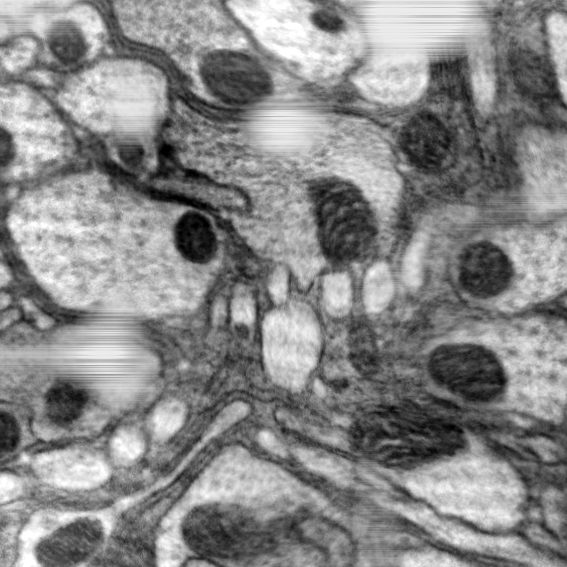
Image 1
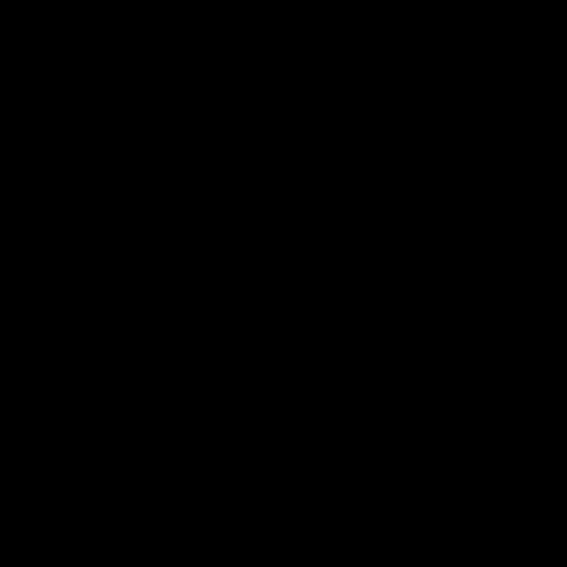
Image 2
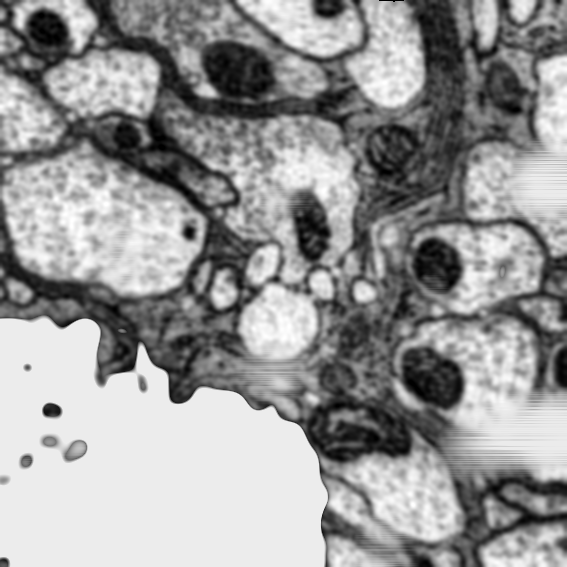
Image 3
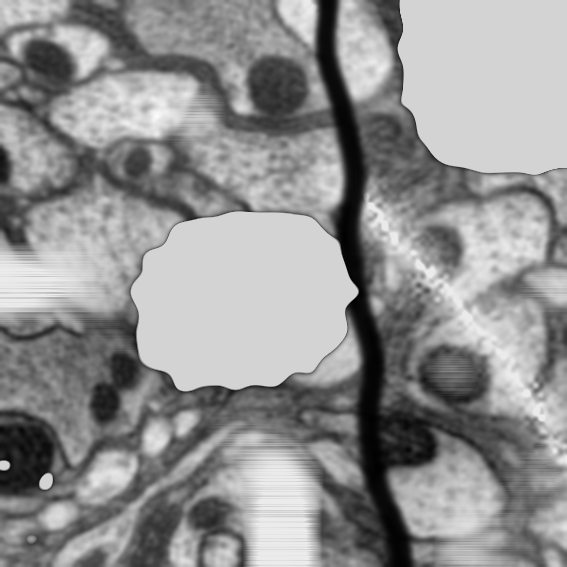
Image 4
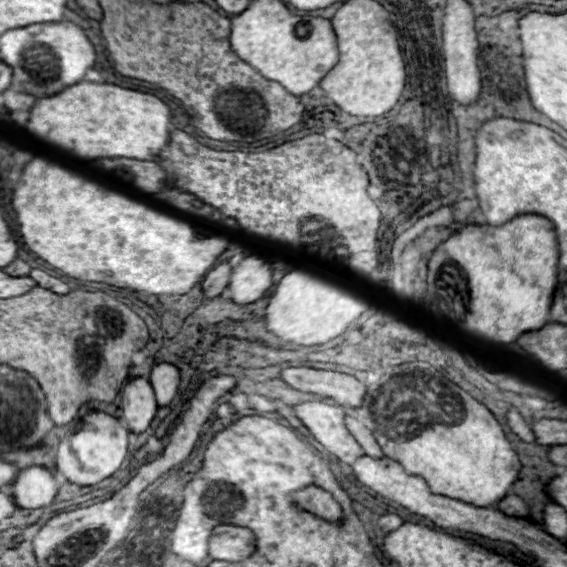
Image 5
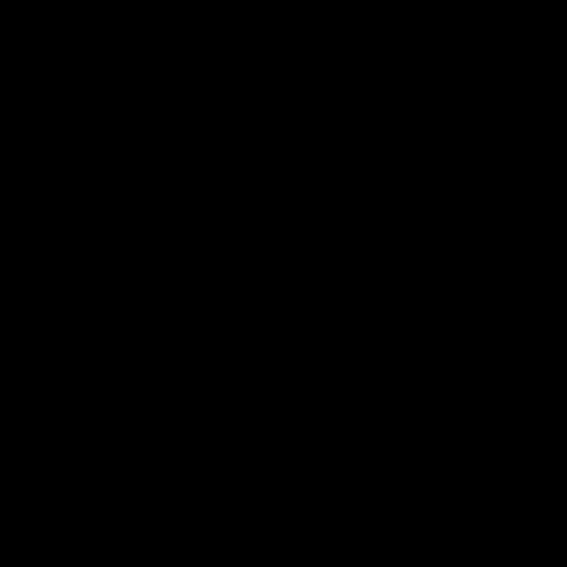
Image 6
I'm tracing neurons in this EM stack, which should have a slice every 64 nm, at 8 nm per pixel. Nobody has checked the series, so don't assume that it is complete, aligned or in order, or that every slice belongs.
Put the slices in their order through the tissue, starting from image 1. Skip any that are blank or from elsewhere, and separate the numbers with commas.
1, 5, 4, 3

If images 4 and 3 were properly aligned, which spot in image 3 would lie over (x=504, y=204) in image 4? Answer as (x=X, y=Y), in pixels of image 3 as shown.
(x=500, y=237)

